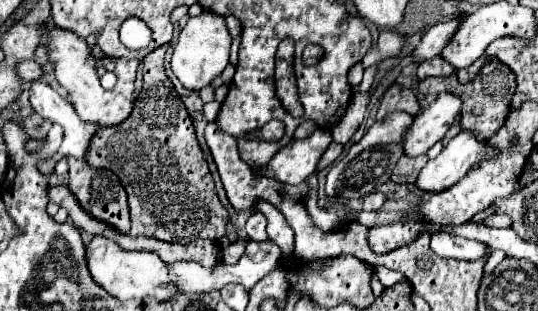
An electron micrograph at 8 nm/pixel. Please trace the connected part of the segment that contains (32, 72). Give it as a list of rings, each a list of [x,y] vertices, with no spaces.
[[[20,61],[16,65],[16,73],[22,77],[22,79],[28,79],[28,81],[34,81],[42,75],[40,71],[40,65],[36,61]]]

